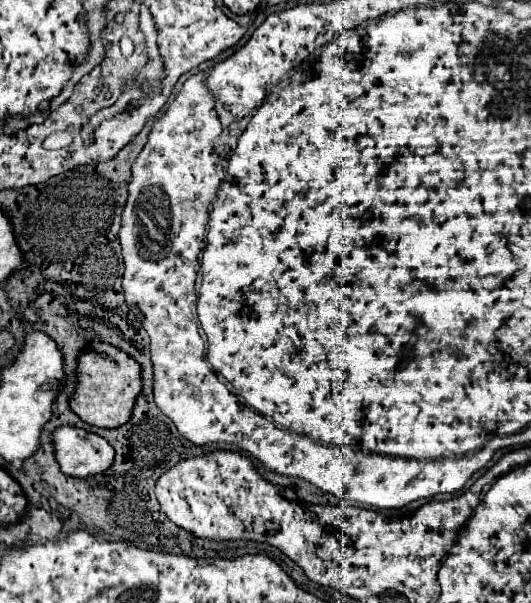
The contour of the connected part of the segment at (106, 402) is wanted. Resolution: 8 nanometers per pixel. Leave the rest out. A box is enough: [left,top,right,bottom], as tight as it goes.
[69,342,141,428]

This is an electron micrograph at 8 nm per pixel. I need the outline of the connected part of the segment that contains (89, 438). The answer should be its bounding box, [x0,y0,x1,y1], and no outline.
[53,426,115,478]

